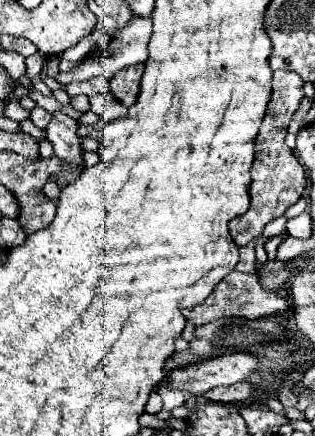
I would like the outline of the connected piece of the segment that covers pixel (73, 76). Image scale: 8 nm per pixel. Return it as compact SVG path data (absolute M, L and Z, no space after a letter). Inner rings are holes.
M135 16L123 30L119 30L119 32L113 36L113 40L109 42L109 46L105 48L105 52L103 52L101 56L95 56L95 52L89 54L89 56L87 56L85 60L81 60L73 70L69 70L69 72L59 72L59 74L55 76L55 80L61 82L63 86L65 86L65 84L71 84L71 82L91 80L91 78L95 78L95 76L103 76L103 78L111 80L117 70L121 70L121 68L125 68L125 66L141 64L141 62L147 60L147 42L149 42L149 38L151 38L151 18L139 18L139 16Z

